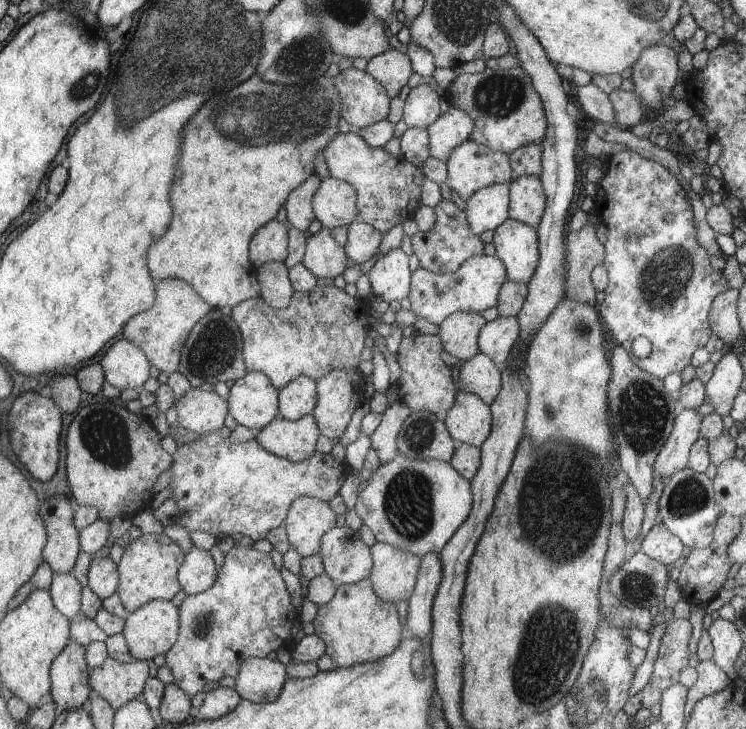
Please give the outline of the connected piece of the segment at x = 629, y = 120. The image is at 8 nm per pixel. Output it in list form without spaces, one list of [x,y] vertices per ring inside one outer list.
[[[616,89],[609,94],[609,97],[614,107],[614,126],[632,129],[640,123],[644,116],[644,110],[634,92]]]

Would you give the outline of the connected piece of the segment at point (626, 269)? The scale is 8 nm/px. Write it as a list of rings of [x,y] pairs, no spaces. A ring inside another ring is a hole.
[[[626,148],[626,150],[620,150],[617,154],[609,156],[603,165],[604,173],[603,178],[597,183],[597,193],[594,196],[593,211],[598,214],[601,223],[608,228],[609,236],[605,245],[605,255],[602,264],[608,271],[608,286],[603,290],[606,294],[602,304],[597,304],[597,309],[600,314],[603,315],[603,322],[608,326],[608,330],[612,332],[615,344],[626,348],[628,352],[631,351],[632,343],[638,337],[646,337],[652,343],[652,352],[648,358],[634,358],[634,362],[638,364],[640,370],[644,373],[650,374],[658,379],[664,379],[671,373],[680,372],[691,364],[691,359],[699,348],[703,348],[710,336],[711,332],[710,324],[710,312],[711,306],[714,304],[714,300],[720,293],[728,290],[728,282],[724,280],[725,276],[722,276],[721,272],[716,272],[710,264],[710,254],[706,248],[702,248],[698,242],[696,242],[696,228],[692,224],[692,208],[690,208],[690,202],[686,198],[686,192],[684,188],[680,186],[680,182],[668,172],[668,167],[664,168],[663,163],[654,162],[649,158],[644,158],[639,151],[634,152],[632,149]],[[668,214],[672,215],[671,219],[668,219]]]

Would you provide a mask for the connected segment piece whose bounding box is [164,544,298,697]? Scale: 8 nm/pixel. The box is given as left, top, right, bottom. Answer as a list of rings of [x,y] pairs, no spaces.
[[[235,544],[225,554],[224,562],[221,562],[216,584],[200,594],[187,595],[180,604],[180,638],[170,652],[164,654],[165,664],[172,671],[174,683],[180,690],[194,697],[198,692],[202,692],[206,682],[218,682],[224,676],[236,678],[240,666],[248,658],[264,658],[270,652],[276,652],[290,638],[290,630],[296,622],[298,614],[290,602],[290,594],[272,558],[268,553],[262,554],[252,546],[241,547]]]

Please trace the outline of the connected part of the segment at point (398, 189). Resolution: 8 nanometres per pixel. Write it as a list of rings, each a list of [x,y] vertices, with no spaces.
[[[352,131],[336,134],[323,152],[330,176],[349,182],[358,191],[358,221],[376,227],[386,234],[398,224],[414,219],[414,212],[420,204],[420,186],[425,180],[422,166],[416,168],[411,162],[398,160],[383,147],[372,147],[362,135]]]

